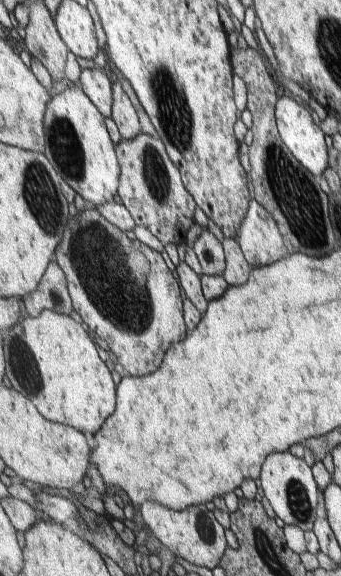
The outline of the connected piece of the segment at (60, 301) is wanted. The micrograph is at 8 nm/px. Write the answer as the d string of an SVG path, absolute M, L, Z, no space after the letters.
M54 260L44 274L38 289L23 298L27 315L38 317L44 310L57 311L61 314L72 315L75 305L69 289L67 273Z

